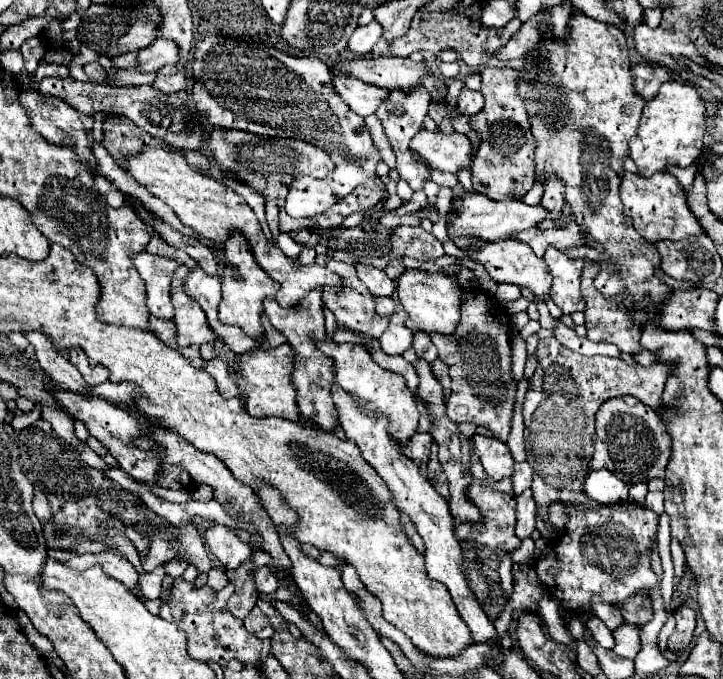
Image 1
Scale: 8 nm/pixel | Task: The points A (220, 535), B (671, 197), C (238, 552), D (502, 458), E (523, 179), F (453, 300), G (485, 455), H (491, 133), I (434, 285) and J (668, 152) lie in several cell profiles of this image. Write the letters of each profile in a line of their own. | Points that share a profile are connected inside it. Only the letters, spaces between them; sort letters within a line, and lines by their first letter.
A C
B
D G
E H
F I
J

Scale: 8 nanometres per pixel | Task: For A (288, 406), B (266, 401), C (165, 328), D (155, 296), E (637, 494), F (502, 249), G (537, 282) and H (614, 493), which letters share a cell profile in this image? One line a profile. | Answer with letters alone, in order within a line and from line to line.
A B
C
D
E
F G
H

